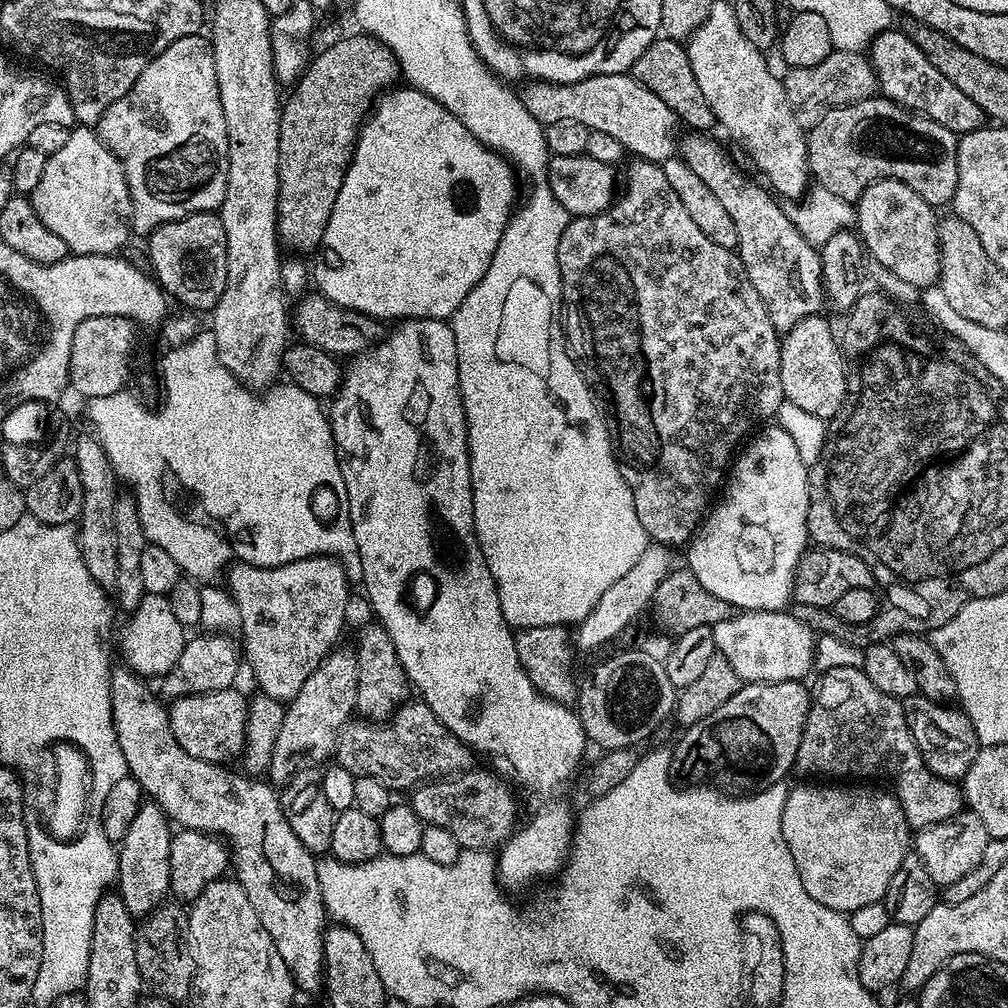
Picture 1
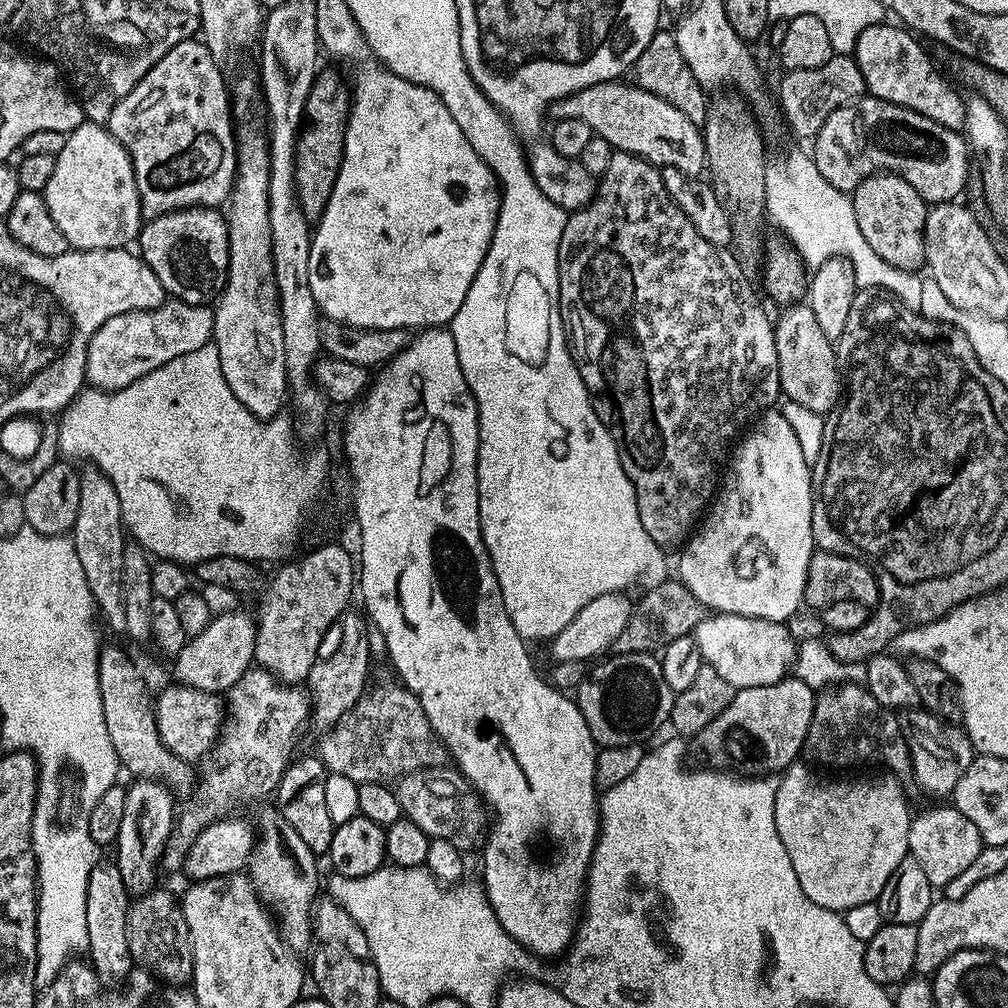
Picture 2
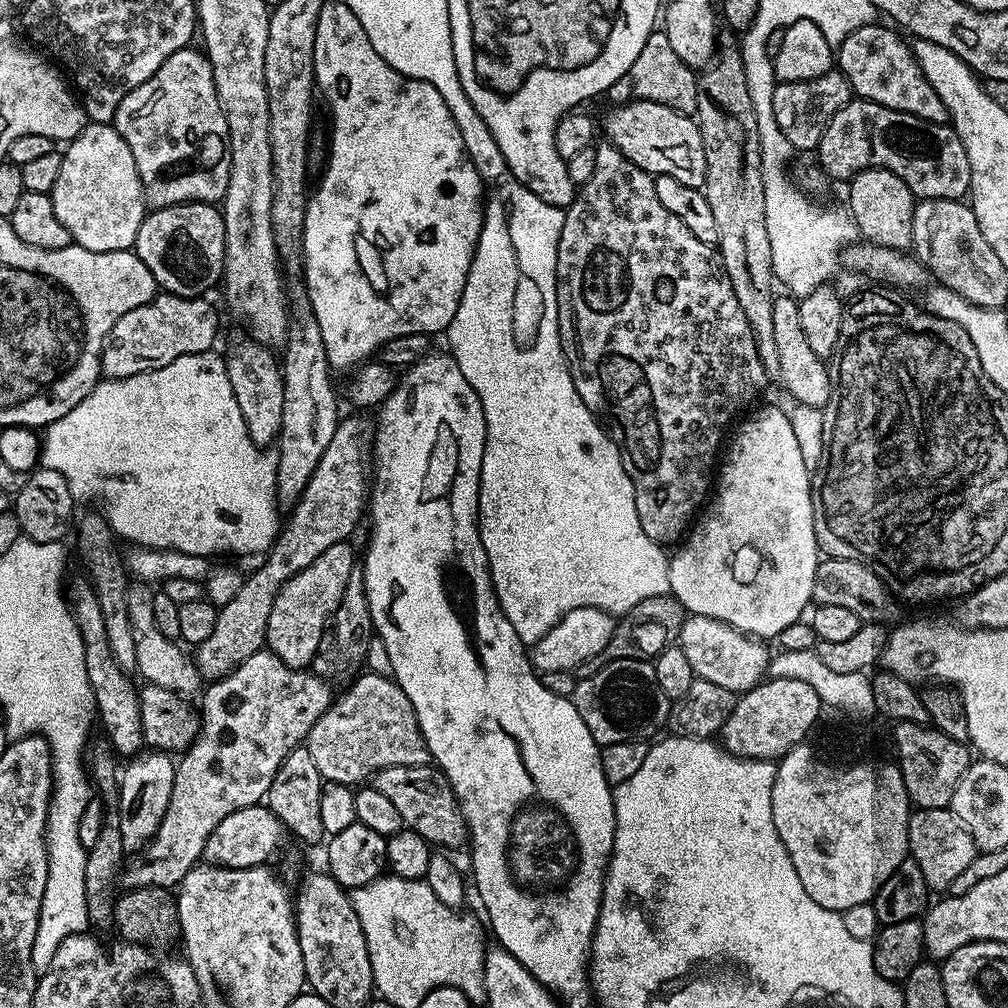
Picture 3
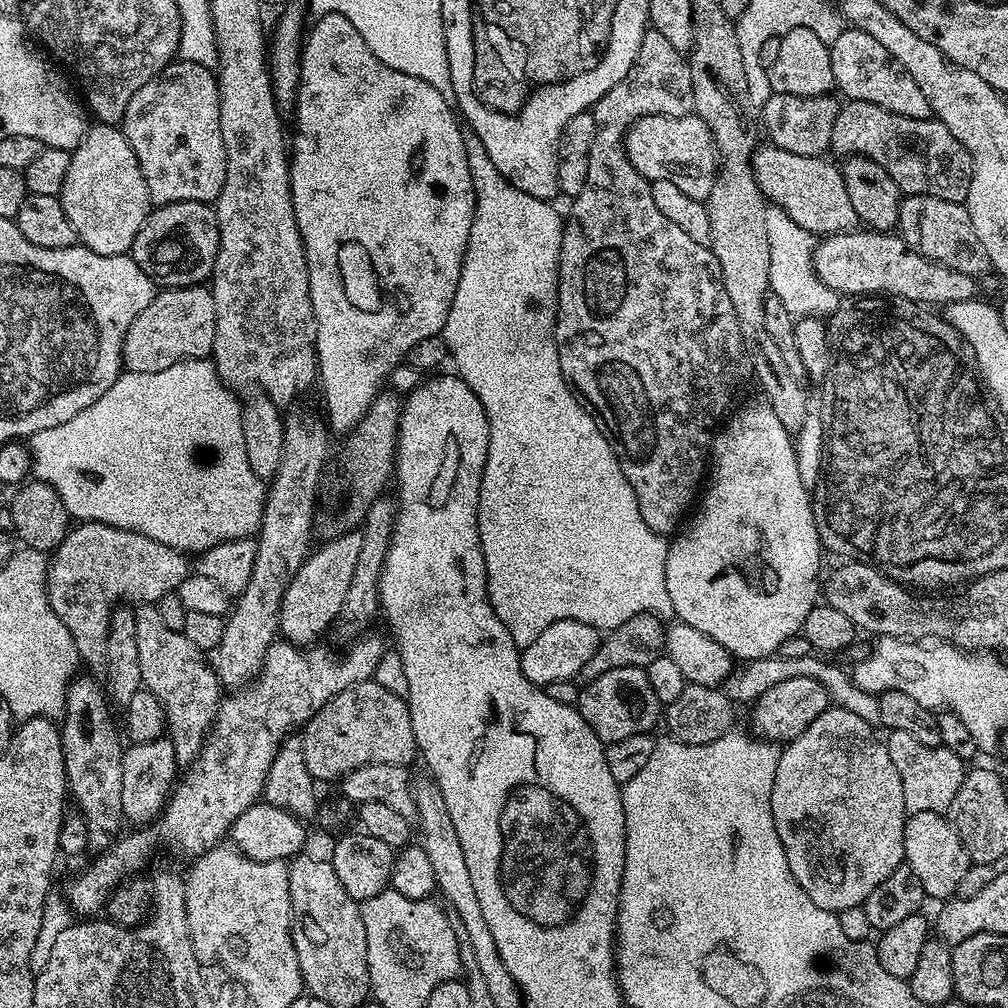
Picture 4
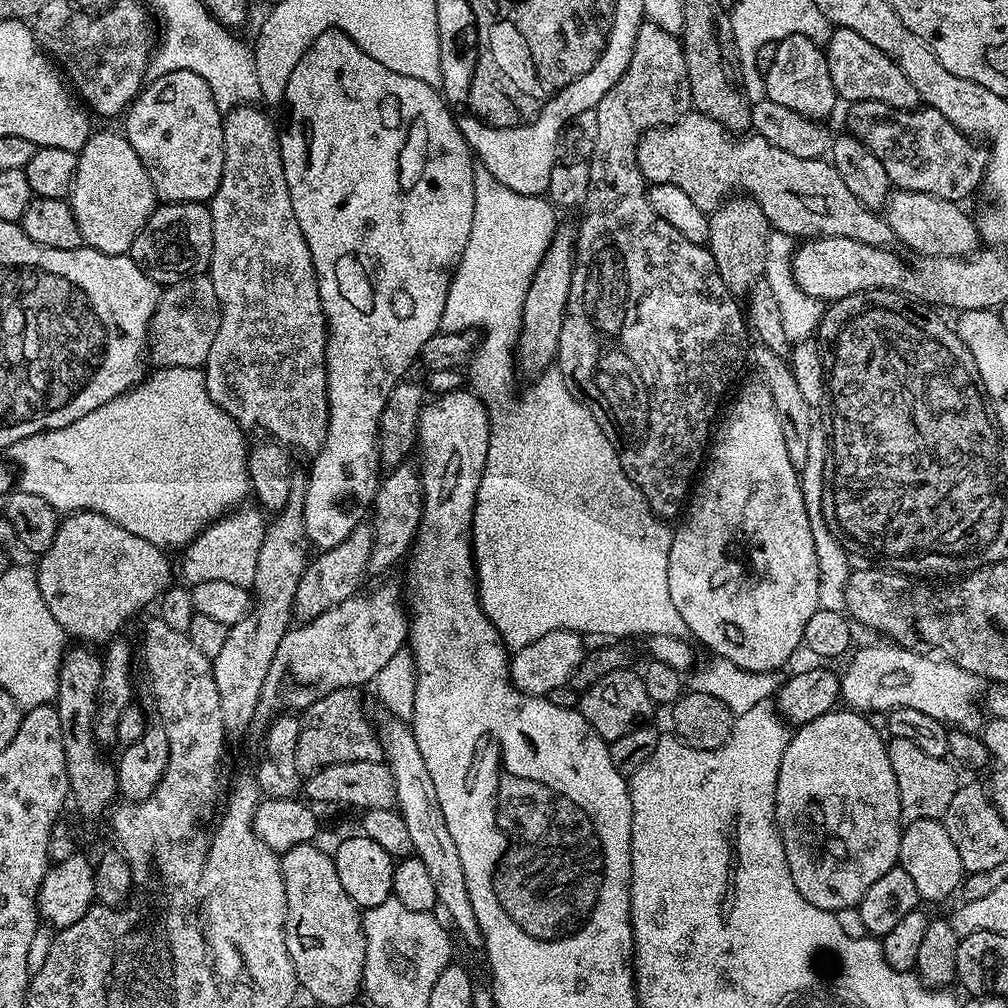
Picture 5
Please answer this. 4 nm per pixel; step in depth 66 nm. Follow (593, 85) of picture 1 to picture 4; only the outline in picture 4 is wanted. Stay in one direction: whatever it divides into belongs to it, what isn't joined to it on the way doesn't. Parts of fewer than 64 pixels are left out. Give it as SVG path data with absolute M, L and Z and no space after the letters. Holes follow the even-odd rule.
M643 116L635 120L624 133L624 145L634 170L638 170L645 180L674 182L682 194L707 201L716 181L718 157L710 130L699 116Z

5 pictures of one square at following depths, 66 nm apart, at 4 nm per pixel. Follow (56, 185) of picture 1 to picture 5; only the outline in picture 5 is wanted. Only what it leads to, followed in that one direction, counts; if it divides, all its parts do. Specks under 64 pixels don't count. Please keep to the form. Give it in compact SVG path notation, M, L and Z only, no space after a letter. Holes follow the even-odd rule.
M93 131L89 135L86 146L76 158L76 174L72 183L70 203L74 218L78 222L78 230L82 230L84 244L99 252L123 256L131 253L134 238L138 238L142 226L146 226L153 208L157 207L158 197L134 146L130 146L127 136L116 132Z

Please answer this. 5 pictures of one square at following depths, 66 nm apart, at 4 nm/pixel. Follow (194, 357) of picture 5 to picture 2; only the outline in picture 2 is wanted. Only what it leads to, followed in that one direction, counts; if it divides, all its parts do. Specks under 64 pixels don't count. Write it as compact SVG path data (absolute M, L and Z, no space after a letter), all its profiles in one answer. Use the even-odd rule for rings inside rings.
M168 298L159 308L134 310L106 318L88 343L85 381L102 392L117 392L138 382L138 378L166 366L166 362L174 362L174 358L182 358L182 354L190 354L190 350L210 343L214 330L212 314L213 309L208 304L187 304Z

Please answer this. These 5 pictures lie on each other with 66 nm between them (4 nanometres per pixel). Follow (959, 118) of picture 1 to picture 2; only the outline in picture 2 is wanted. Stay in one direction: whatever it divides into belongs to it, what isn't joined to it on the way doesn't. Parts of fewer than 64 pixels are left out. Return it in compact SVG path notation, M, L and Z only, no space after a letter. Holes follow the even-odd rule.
M896 22L888 23L866 26L866 30L858 34L854 59L862 72L867 95L914 110L947 128L963 129L966 102L962 96L960 98L961 93L954 92L953 85L944 81L939 70L932 65L927 50L919 44L921 41L909 29Z

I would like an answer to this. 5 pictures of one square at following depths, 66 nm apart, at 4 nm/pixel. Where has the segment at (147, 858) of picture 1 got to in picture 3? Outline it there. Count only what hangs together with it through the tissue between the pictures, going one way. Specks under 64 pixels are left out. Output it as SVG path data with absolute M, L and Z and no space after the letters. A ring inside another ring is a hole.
M144 750L131 757L123 765L118 776L118 807L120 829L125 853L135 854L152 841L153 834L162 826L166 806L170 806L170 790L174 790L174 774L177 761L169 753L159 750Z

